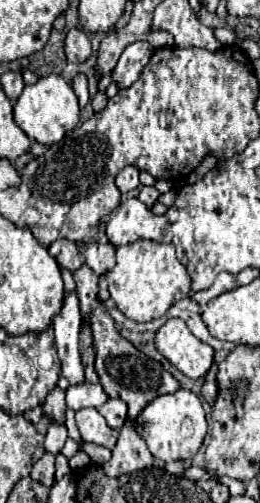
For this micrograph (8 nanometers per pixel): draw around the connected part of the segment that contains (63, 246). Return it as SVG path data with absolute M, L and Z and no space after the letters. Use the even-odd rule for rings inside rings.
M55 240L51 246L49 246L49 254L59 262L59 266L75 272L79 266L81 266L81 258L79 258L79 250L77 250L77 244L71 242L71 240Z

